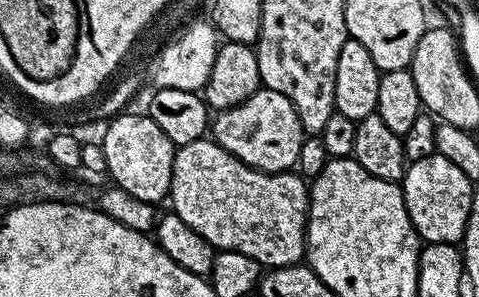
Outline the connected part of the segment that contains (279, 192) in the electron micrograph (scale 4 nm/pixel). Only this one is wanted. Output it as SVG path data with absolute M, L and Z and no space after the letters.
M207 136L200 140L192 140L192 144L184 144L175 149L174 159L172 160L172 184L170 185L168 202L174 205L171 206L173 213L178 214L180 220L184 220L184 224L188 224L188 228L200 232L200 236L204 236L204 240L208 240L211 246L218 250L244 252L244 256L252 256L252 260L256 260L263 268L296 266L303 261L306 252L306 219L310 208L310 196L307 179L301 173L283 172L280 174L266 174L263 170L257 170L248 164L244 164L236 156L229 154L219 142L214 141L213 137Z

